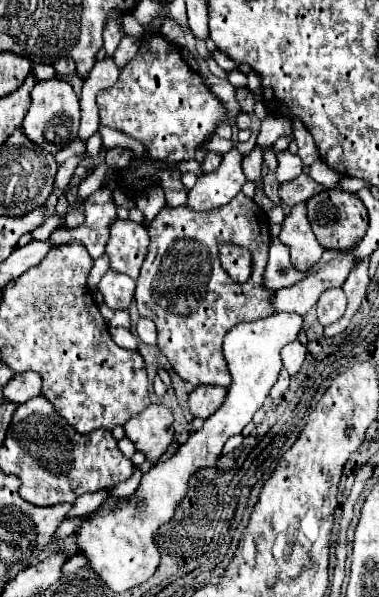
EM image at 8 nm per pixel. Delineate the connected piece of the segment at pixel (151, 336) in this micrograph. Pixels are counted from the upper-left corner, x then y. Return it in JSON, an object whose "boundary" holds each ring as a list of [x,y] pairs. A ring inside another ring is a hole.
{"boundary":[[[145,317],[139,319],[139,339],[151,347],[157,345],[157,329],[151,319],[145,319]]]}

